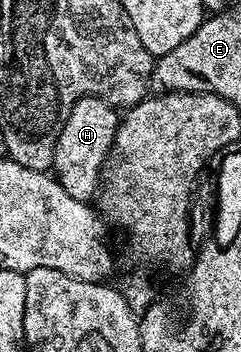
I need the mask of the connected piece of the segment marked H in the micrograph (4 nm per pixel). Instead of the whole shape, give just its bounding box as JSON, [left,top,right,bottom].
[52,95,119,201]

